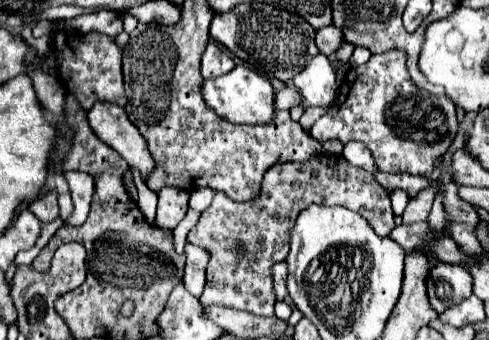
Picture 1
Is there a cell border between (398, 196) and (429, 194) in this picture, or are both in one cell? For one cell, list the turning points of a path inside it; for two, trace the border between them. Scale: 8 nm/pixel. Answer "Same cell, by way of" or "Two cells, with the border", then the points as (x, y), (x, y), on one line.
Two cells, with the border (402, 217), (402, 213), (404, 212), (404, 209), (407, 207), (407, 204), (409, 203), (410, 199)

